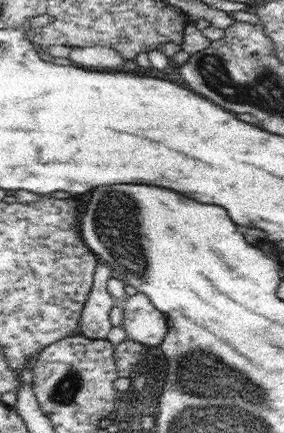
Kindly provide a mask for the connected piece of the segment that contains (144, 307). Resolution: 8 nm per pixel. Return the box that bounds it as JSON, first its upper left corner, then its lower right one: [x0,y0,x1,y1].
[123,292,167,346]

